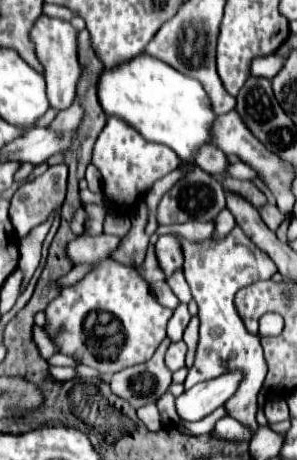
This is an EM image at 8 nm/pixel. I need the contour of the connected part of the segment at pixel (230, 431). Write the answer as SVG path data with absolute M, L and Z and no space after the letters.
M226 416L216 422L212 436L216 440L224 440L224 442L250 442L252 432L244 424L240 424L238 420Z

